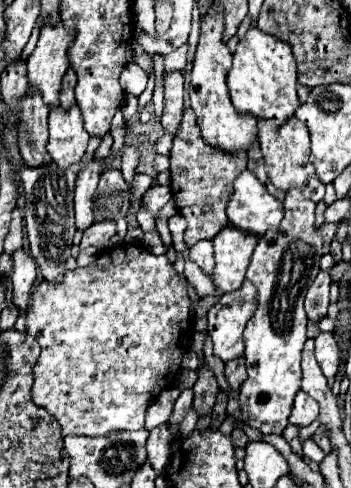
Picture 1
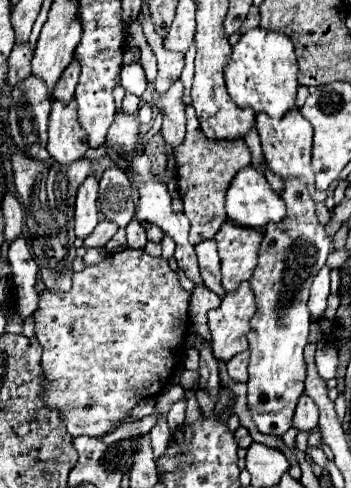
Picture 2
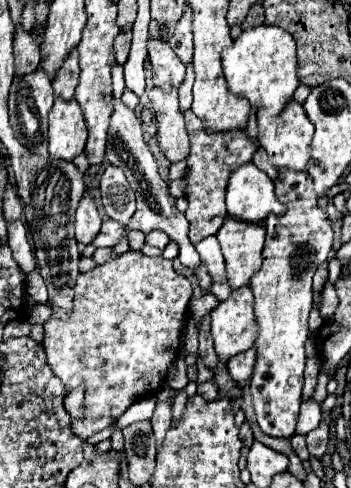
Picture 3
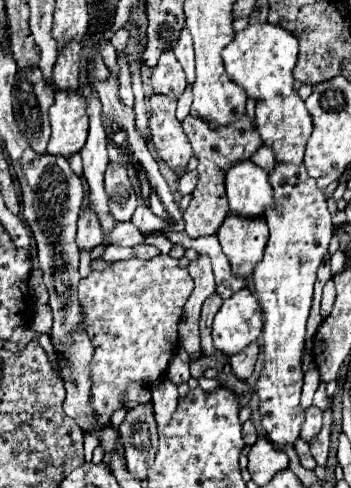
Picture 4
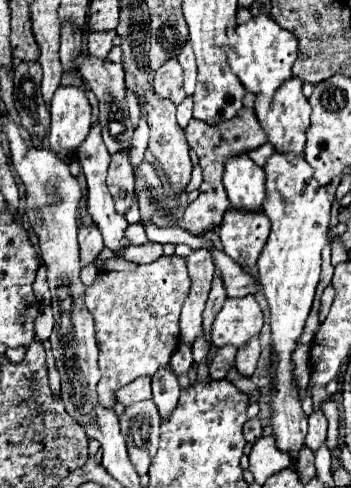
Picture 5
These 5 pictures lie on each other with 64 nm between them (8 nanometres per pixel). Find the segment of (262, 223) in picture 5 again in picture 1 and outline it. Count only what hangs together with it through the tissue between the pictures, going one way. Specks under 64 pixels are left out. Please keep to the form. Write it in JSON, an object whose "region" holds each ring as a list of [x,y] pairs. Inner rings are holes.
{"region":[[[232,226],[218,232],[214,238],[214,284],[220,292],[232,292],[242,286],[256,244],[256,236]]]}

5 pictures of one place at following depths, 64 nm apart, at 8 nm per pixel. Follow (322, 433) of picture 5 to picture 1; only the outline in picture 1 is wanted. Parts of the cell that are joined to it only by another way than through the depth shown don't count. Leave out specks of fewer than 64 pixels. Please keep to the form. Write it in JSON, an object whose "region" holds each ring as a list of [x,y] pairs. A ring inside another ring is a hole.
{"region":[[[298,392],[294,400],[294,408],[290,414],[290,424],[296,426],[310,426],[318,418],[316,400],[312,400],[306,392]]]}

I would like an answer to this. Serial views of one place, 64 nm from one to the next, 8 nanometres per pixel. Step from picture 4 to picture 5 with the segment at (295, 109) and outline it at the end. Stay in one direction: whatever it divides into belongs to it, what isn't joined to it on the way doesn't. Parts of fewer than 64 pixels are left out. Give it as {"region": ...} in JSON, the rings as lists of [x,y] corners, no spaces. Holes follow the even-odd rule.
{"region":[[[292,76],[286,80],[272,96],[270,112],[267,116],[267,94],[258,94],[255,99],[255,113],[262,128],[268,134],[268,142],[278,150],[278,152],[288,152],[288,154],[300,154],[306,144],[306,130],[310,124],[310,104],[308,98],[302,94],[302,80]]]}

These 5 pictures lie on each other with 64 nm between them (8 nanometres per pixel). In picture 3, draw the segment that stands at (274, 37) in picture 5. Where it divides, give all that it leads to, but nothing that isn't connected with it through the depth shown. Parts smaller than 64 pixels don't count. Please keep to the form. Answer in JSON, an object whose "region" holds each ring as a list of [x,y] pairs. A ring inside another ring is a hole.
{"region":[[[262,24],[246,28],[234,44],[222,52],[222,68],[230,90],[246,96],[256,108],[272,106],[280,112],[300,84],[296,78],[296,42],[290,32],[278,26]]]}

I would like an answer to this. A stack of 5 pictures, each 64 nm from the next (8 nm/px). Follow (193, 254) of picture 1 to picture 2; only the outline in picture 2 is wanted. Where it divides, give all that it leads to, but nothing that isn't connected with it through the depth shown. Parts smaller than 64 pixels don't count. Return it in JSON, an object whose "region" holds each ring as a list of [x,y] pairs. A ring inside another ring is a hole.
{"region":[[[204,240],[196,244],[196,254],[200,262],[200,274],[204,280],[204,286],[218,294],[220,298],[226,296],[226,290],[222,286],[222,274],[220,274],[220,256],[216,248],[216,240]]]}

